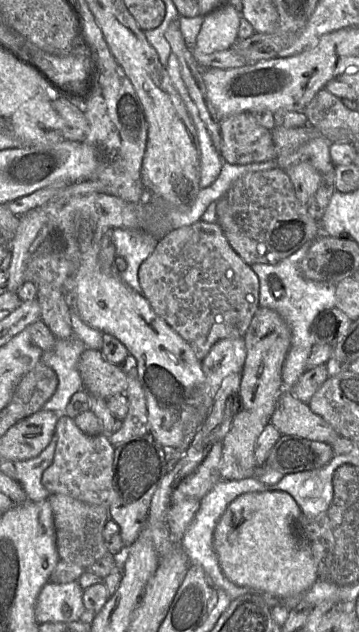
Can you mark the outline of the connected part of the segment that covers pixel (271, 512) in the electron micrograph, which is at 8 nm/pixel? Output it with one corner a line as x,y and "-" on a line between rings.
283,491
246,493
229,504
213,533
213,547
225,577
254,593
280,598
302,595
317,577
317,568
309,545
294,532
294,523
302,512
293,497

